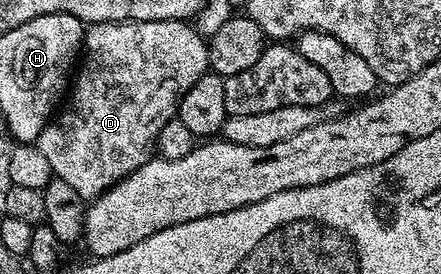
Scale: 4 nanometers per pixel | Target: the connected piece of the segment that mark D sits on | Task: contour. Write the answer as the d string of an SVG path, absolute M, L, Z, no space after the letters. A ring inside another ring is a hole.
M126 20L123 24L94 24L83 33L84 61L72 84L76 105L60 117L49 119L34 141L50 162L53 177L74 186L81 201L95 200L150 159L148 151L153 151L162 126L177 115L184 92L209 71L205 37L200 37L192 26L182 20Z

